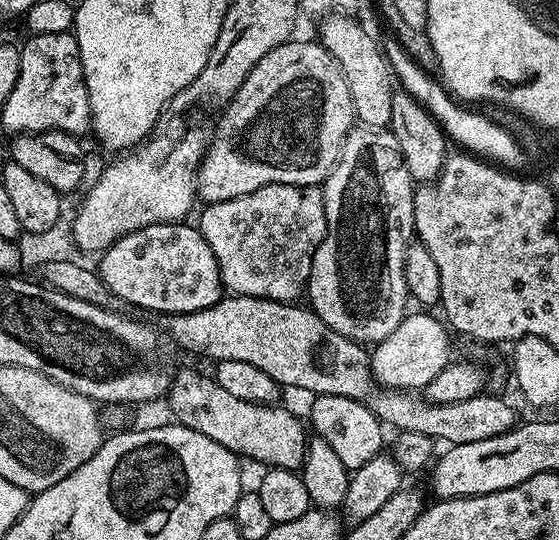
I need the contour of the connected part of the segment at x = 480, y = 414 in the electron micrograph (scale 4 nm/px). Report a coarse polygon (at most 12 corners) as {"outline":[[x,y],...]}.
{"outline":[[225,294],[164,331],[286,389],[351,398],[449,446],[519,423],[490,394],[380,387],[366,345],[312,307]]}

